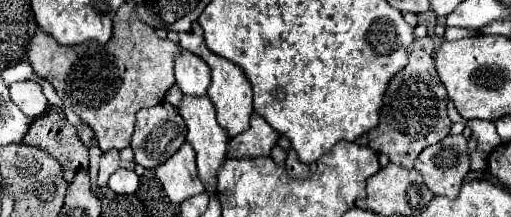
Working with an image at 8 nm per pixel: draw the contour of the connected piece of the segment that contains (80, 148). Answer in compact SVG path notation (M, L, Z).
M52 109L34 119L24 145L40 147L58 159L68 183L78 171L88 169L88 147L78 137L78 129Z

